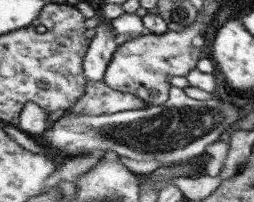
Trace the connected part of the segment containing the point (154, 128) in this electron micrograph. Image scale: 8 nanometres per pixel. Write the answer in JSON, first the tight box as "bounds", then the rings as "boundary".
{"bounds":[32,85,238,167],"boundary":[[[172,85],[168,88],[168,96],[160,106],[149,105],[140,110],[123,110],[114,114],[99,114],[94,116],[86,113],[70,113],[61,115],[52,126],[44,129],[38,137],[32,139],[40,147],[48,150],[56,150],[65,157],[85,156],[92,150],[110,150],[120,156],[126,156],[130,160],[156,160],[160,167],[182,164],[190,158],[204,156],[205,146],[219,139],[221,132],[238,118],[238,106],[221,102],[219,98],[206,100],[192,100],[184,94],[182,88]]]}

